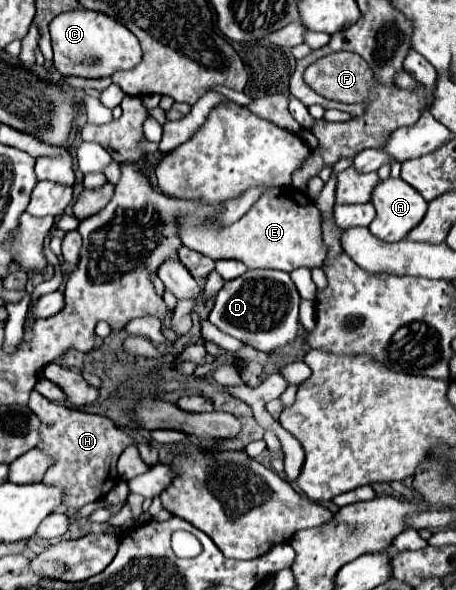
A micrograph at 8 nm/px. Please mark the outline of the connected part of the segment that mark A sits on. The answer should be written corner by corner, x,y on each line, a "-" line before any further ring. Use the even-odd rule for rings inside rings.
393,177
377,183
377,187
373,189
373,195
371,195
371,203
375,205
377,215
371,221
369,231
387,243
401,241
417,223
421,223
421,219
427,211
427,201
411,185
407,185
403,179
393,179

